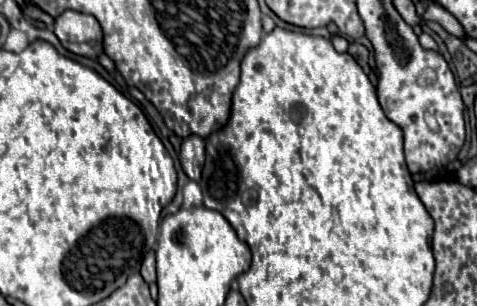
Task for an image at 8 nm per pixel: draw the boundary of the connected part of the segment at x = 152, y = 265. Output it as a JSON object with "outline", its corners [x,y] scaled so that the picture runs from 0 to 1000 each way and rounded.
{"outline":[[[310,824],[310,837],[298,856],[298,902],[306,922],[327,922],[327,837],[323,824]]]}

